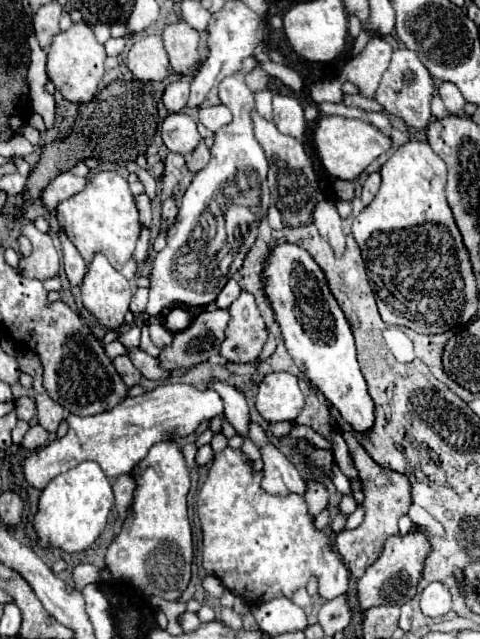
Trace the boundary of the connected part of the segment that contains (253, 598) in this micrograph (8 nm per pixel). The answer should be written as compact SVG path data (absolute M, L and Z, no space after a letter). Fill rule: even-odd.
M226 447L224 451L214 455L208 479L198 493L198 519L202 527L202 567L206 569L206 573L218 577L228 591L240 595L246 603L252 605L270 601L274 597L292 597L300 587L306 587L306 581L310 577L318 579L318 593L326 601L346 593L350 571L340 559L338 551L334 551L326 531L316 529L304 497L296 493L270 495L260 487L262 477L264 473L254 471L252 459L242 449Z

